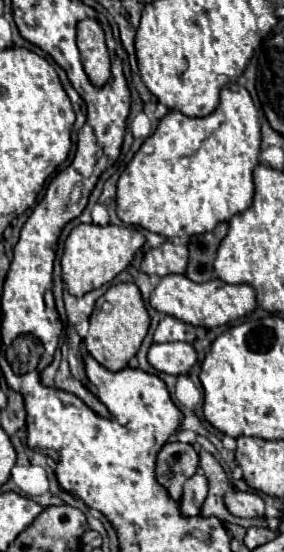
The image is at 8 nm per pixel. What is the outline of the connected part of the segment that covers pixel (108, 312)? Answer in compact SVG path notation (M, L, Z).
M115 284L97 302L91 314L89 334L85 338L87 352L107 370L119 372L137 354L149 330L149 314L143 304L141 292L135 284Z

